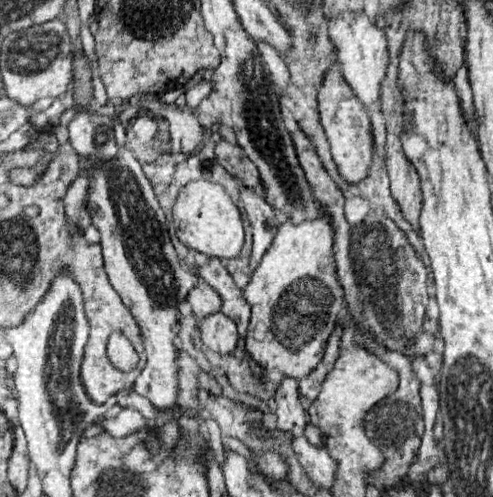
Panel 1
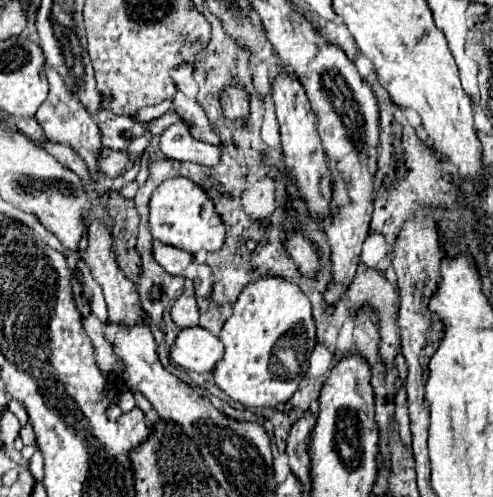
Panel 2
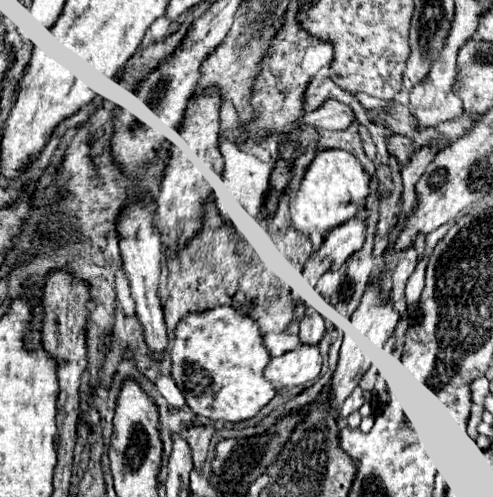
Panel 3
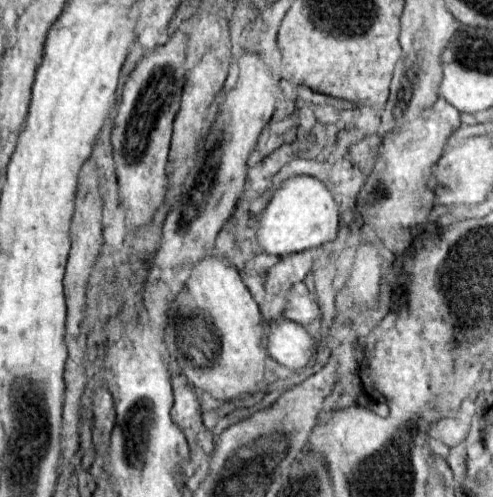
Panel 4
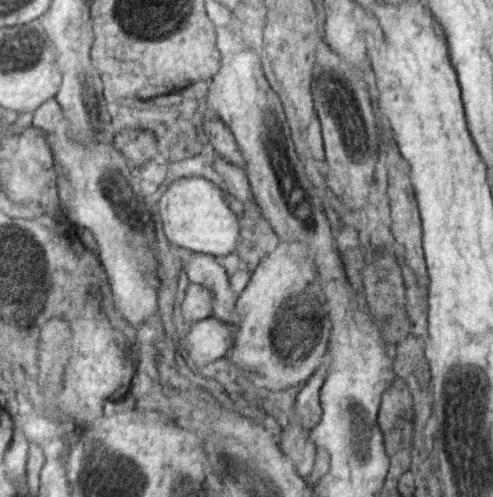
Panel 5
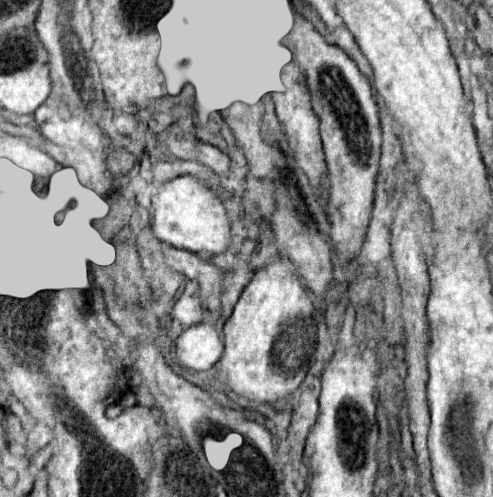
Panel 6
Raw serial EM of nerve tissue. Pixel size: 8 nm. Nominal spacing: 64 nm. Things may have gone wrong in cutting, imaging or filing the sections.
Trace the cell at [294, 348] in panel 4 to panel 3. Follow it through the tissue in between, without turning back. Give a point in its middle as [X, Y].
[293, 368]

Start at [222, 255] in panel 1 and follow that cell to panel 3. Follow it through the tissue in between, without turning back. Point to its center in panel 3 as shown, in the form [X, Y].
[336, 184]

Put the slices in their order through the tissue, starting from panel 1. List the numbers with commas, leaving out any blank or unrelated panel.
1, 5, 4, 6, 2, 3

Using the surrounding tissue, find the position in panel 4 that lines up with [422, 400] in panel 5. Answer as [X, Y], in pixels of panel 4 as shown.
[70, 400]

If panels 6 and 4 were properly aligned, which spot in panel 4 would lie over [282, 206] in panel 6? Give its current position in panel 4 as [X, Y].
[210, 206]

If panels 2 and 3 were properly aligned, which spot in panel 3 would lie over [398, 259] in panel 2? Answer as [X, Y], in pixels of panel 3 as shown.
[87, 269]

